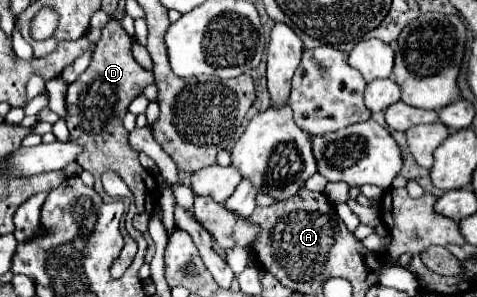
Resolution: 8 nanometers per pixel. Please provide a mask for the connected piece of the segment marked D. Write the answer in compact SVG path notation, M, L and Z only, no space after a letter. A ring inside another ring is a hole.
M110 20L102 29L101 48L93 50L89 68L73 84L69 84L67 126L71 132L71 140L85 148L83 156L79 156L77 160L83 170L91 172L95 178L101 178L105 170L113 170L131 188L137 204L137 216L133 218L133 226L145 234L149 218L153 216L159 202L159 186L155 178L139 164L139 154L129 144L129 132L123 128L123 112L127 112L129 102L155 80L153 72L143 70L135 62L131 48L131 36L121 28L118 21Z

